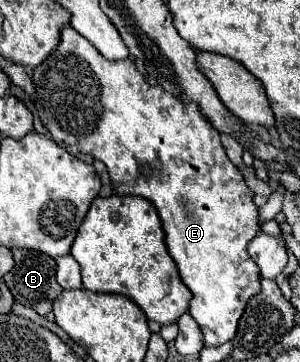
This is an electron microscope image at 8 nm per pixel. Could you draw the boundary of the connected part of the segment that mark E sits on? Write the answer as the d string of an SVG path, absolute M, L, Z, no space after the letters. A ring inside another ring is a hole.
M63 25L55 51L35 67L33 83L33 103L53 139L101 159L107 165L117 195L139 195L157 207L167 251L183 283L193 293L189 313L199 323L205 345L231 341L249 297L259 293L259 267L247 253L247 243L259 233L257 205L241 171L229 161L219 133L203 117L197 103L183 103L159 85L149 85L137 67L133 67L131 59L105 59L83 35L75 33L71 25Z

